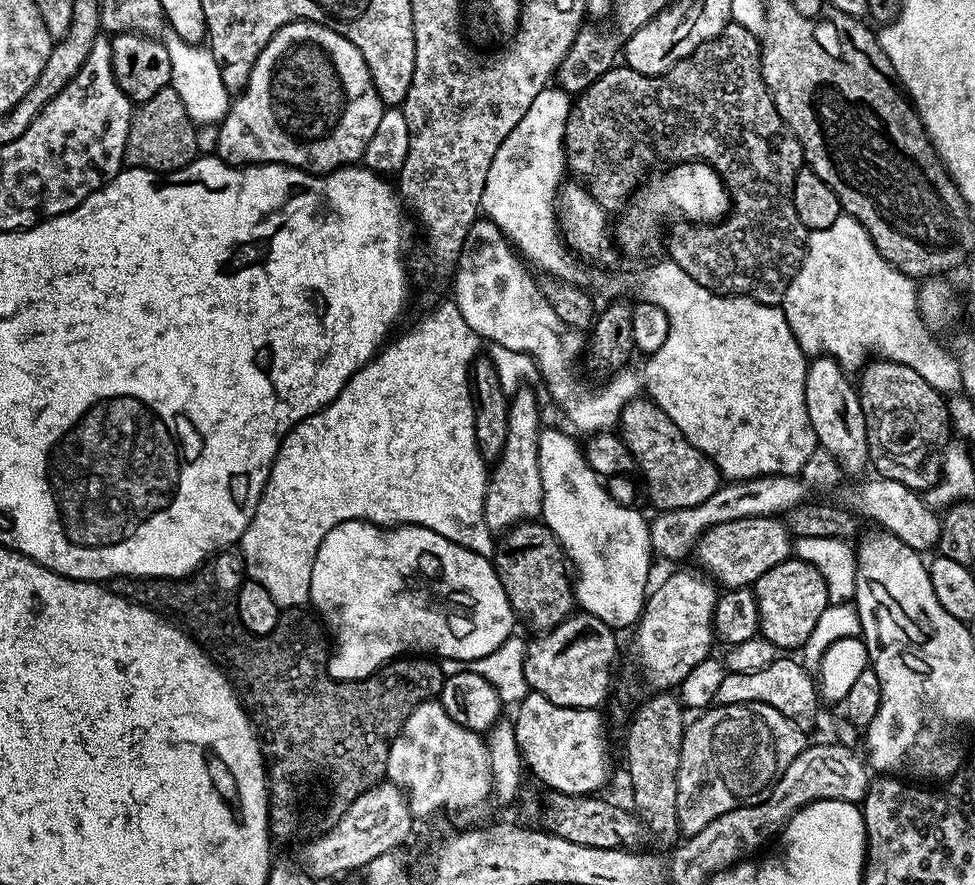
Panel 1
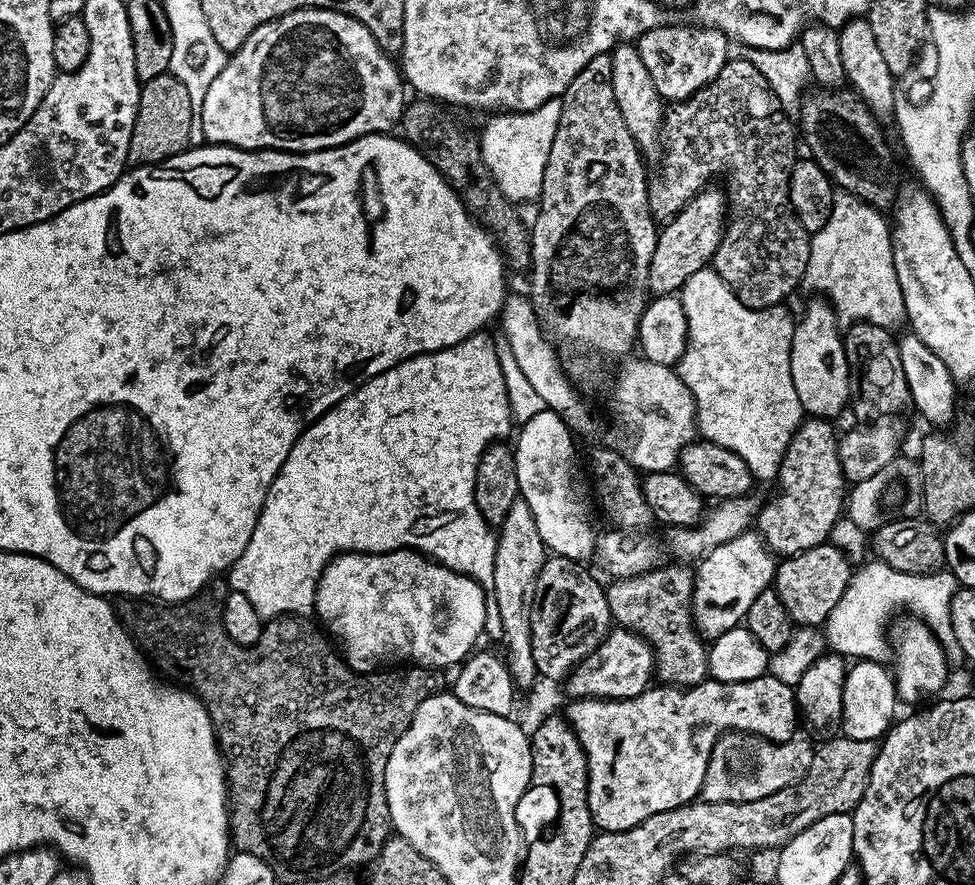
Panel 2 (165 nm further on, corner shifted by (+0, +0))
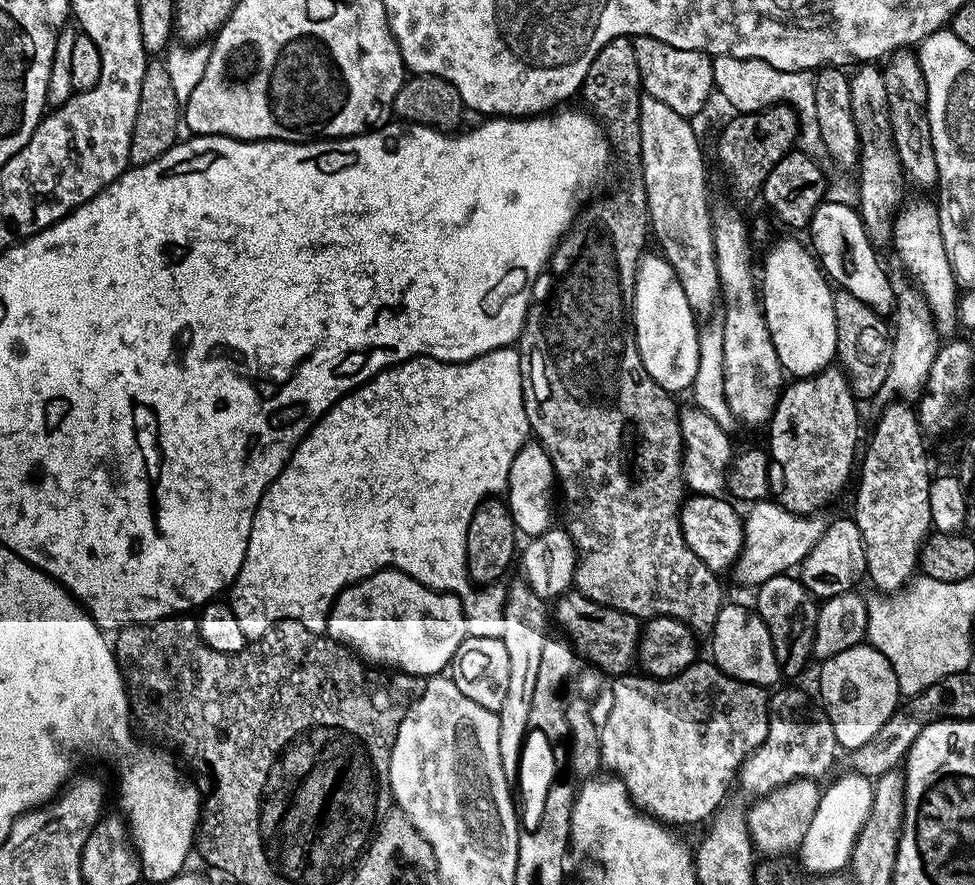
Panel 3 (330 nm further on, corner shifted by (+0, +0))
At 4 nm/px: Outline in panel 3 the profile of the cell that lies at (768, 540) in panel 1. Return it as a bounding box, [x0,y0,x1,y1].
[766,366,860,516]

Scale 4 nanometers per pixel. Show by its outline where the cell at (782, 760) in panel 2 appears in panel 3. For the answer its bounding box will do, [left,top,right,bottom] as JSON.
[746,780,822,858]

